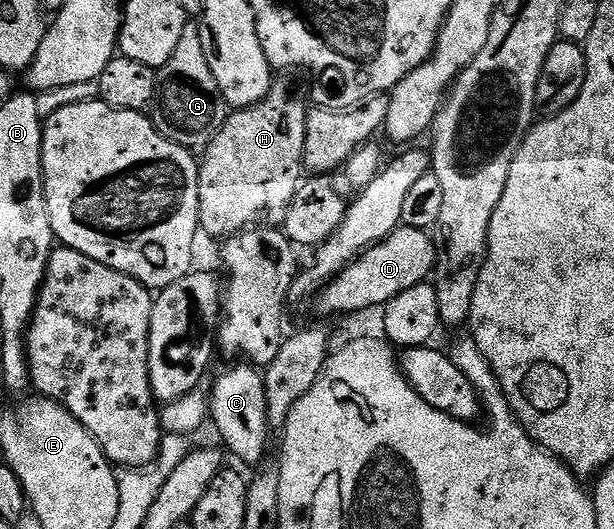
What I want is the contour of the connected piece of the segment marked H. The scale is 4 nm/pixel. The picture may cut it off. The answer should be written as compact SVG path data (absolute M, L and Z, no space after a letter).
M271 79L268 94L260 102L247 108L231 111L216 138L204 150L198 170L200 210L198 222L203 233L229 238L255 226L278 226L292 206L298 185L303 183L304 138L308 104L302 101L298 88L290 80Z

